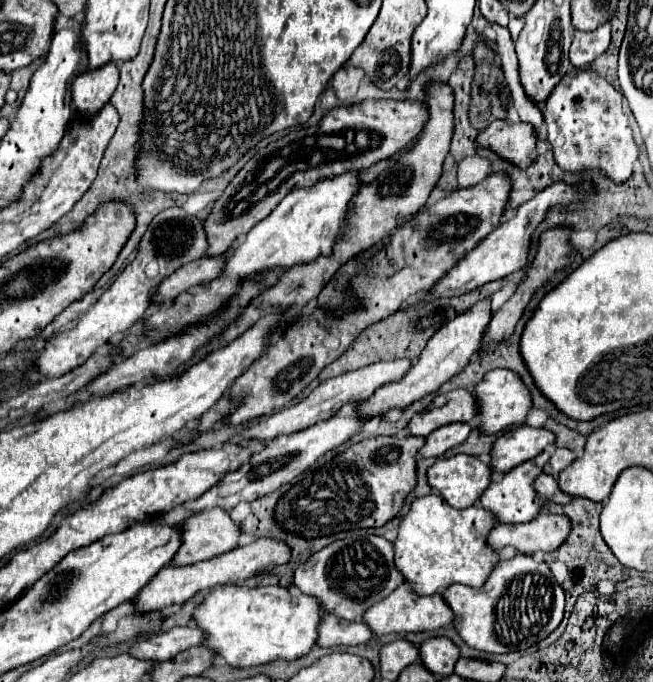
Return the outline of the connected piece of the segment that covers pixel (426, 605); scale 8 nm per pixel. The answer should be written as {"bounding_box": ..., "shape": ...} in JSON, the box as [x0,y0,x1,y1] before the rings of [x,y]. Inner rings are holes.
{"bounding_box":[363,583,455,635],"shape":[[[403,583],[401,587],[397,587],[389,597],[385,597],[383,601],[375,603],[365,615],[363,621],[373,629],[375,635],[385,635],[385,633],[405,633],[405,631],[431,631],[431,629],[439,629],[443,625],[451,625],[455,619],[453,609],[449,609],[447,601],[443,599],[443,595],[435,593],[435,595],[417,595],[411,587],[411,583]]]}

